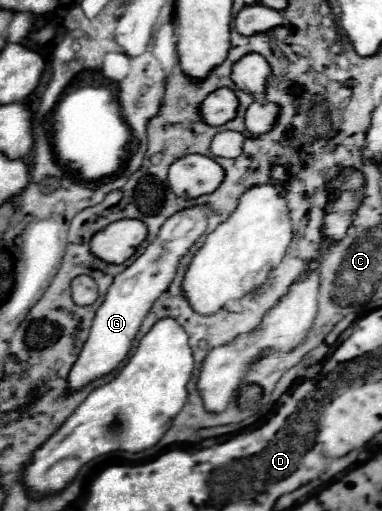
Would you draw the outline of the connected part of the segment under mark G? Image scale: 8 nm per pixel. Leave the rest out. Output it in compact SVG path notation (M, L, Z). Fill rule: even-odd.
M192 206L192 208L180 210L174 216L170 216L162 224L156 240L150 242L146 250L126 270L122 270L114 278L114 284L110 286L102 306L98 308L94 316L88 344L84 344L80 352L80 360L74 364L68 376L68 388L84 388L88 382L112 372L126 358L144 316L148 314L156 298L162 292L166 292L168 286L172 284L180 260L188 254L194 242L206 232L208 210L210 206Z

